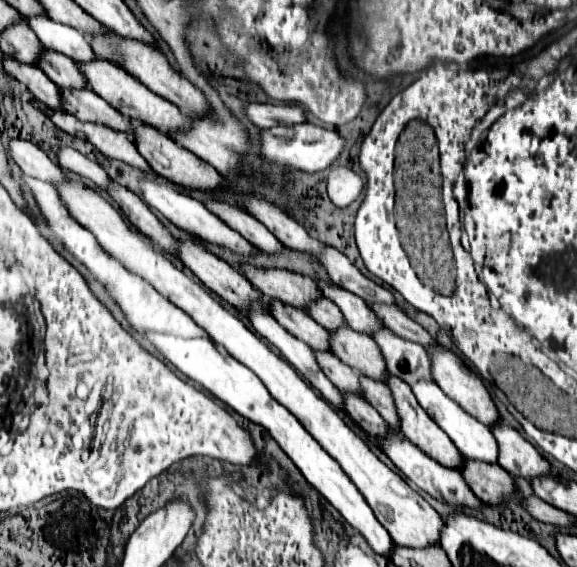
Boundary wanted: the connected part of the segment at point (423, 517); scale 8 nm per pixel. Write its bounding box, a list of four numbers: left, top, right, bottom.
[57,180,445,548]

